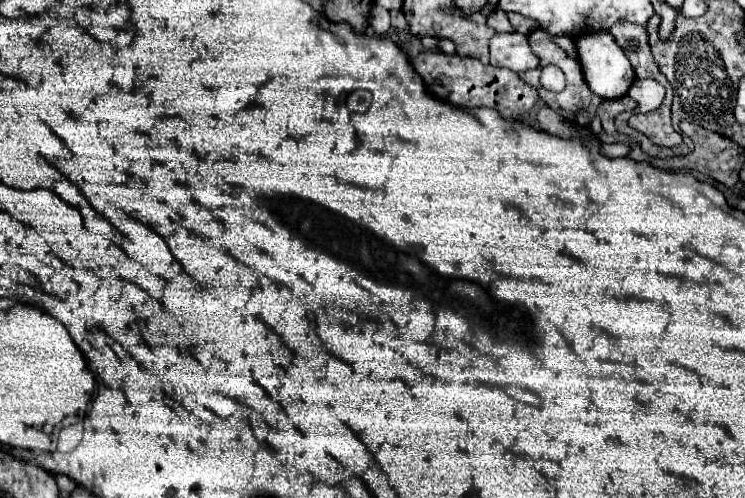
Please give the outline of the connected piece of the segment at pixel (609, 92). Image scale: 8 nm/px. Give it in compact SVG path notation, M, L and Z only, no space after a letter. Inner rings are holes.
M609 32L583 34L577 40L577 50L579 50L579 62L583 66L583 78L595 96L625 96L627 94L631 82L635 80L635 74L627 56L615 44Z

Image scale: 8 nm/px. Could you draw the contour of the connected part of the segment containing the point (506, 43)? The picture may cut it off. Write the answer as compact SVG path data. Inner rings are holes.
M495 34L491 38L491 64L497 68L509 68L513 72L525 72L539 66L539 58L529 50L527 36Z

